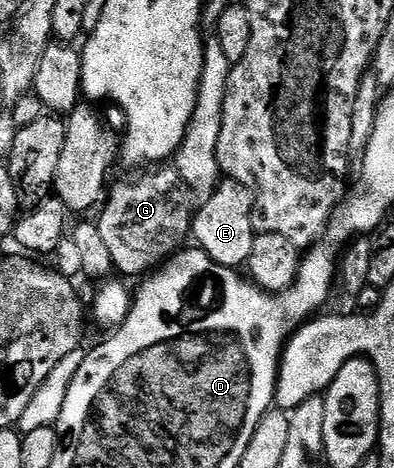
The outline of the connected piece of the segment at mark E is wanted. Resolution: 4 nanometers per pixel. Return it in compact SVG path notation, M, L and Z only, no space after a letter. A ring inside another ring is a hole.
M223 180L218 188L197 206L192 237L197 248L203 249L216 263L231 267L242 267L252 255L256 234L256 206L254 197L240 183Z

